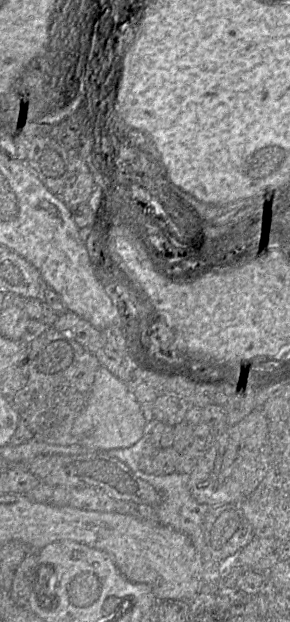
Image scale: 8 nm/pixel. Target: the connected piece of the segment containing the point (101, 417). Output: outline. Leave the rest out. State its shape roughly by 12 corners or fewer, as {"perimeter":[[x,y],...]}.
{"perimeter":[[100,365],[72,434],[87,449],[130,447],[146,425],[127,383]]}

